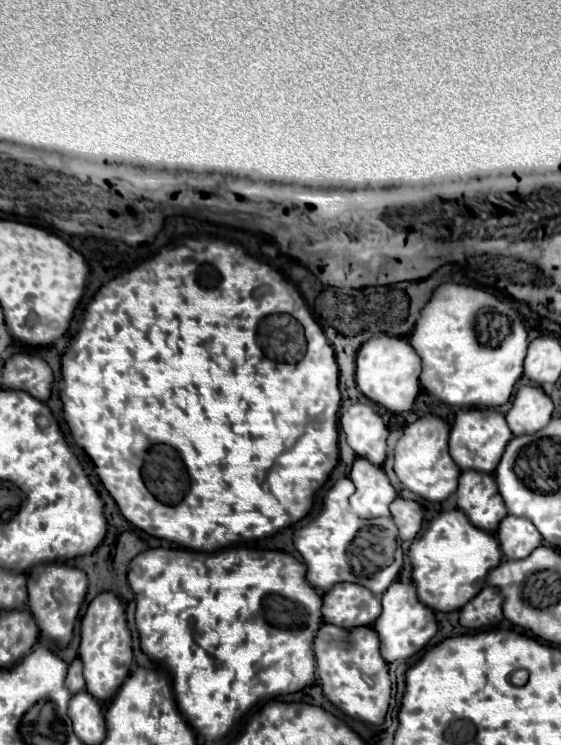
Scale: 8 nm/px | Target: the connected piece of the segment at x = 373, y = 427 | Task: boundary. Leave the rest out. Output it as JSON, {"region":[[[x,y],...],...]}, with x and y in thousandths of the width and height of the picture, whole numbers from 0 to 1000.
{"region":[[[636,540],[608,556],[604,566],[619,583],[619,596],[629,601],[629,607],[679,626],[690,607],[686,591],[693,583],[679,558],[658,542]]]}

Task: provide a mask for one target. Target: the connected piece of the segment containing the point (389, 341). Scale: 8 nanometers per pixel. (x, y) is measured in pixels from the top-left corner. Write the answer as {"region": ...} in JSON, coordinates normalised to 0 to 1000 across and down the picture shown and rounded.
{"region":[[[668,448],[654,459],[643,462],[636,472],[636,518],[643,526],[686,545],[697,553],[722,553],[733,550],[736,537],[747,526],[747,502],[750,502],[750,483],[725,454],[697,451],[697,448]]]}

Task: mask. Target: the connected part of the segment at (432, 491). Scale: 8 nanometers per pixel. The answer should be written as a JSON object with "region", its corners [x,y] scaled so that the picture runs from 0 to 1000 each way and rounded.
{"region":[[[754,556],[750,561],[743,561],[740,566],[733,566],[729,572],[718,574],[718,583],[704,596],[701,631],[704,631],[708,642],[715,644],[715,650],[725,658],[733,658],[736,663],[743,663],[758,671],[786,674],[815,658],[815,644],[818,644],[822,631],[807,620],[807,615],[800,612],[800,604],[797,604],[800,577],[804,574],[790,561],[783,561],[775,556]]]}

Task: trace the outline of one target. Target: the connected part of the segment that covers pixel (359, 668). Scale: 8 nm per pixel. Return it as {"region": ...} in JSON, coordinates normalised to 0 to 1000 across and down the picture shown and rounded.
{"region":[[[576,838],[561,851],[558,872],[565,886],[565,905],[583,940],[626,964],[679,972],[693,950],[697,913],[690,905],[693,891],[676,878],[676,856],[668,846],[661,840],[615,846],[594,838]]]}

